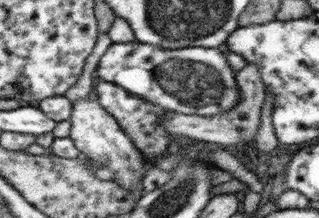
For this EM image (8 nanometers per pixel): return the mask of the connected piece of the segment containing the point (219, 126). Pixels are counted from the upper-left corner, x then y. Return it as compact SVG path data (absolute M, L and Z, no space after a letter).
M252 63L244 66L235 75L235 81L239 88L239 99L234 108L222 111L212 116L202 116L198 114L183 114L175 111L167 111L166 115L160 119L160 124L172 135L180 134L194 139L195 142L207 142L210 145L222 146L244 144L248 141L255 141L256 131L260 125L262 115L262 105L266 100L266 90L264 83L259 77L258 65Z

